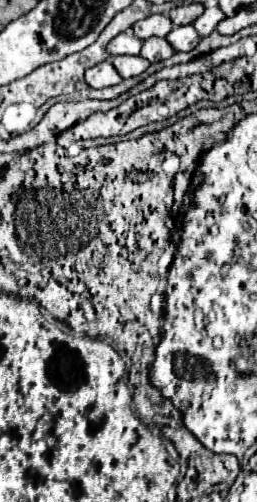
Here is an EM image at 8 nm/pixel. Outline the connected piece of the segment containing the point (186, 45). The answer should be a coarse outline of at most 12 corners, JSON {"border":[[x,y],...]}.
{"border":[[175,26],[167,42],[177,52],[191,52],[199,44],[197,30]]}

